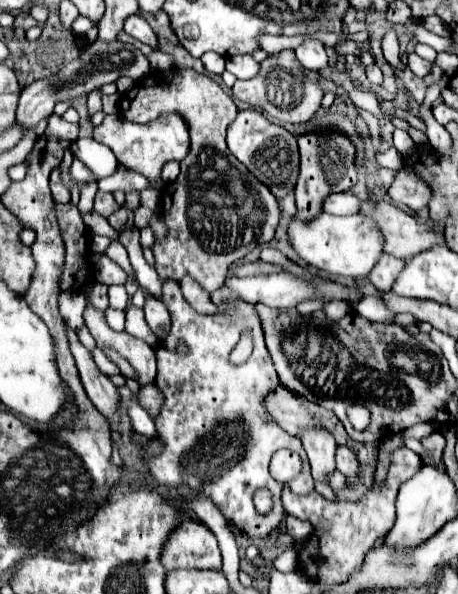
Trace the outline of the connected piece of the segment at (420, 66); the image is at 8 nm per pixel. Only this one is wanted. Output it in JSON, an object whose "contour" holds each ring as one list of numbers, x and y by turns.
{"contour":[[413,52,408,55,408,67,414,71,416,77,426,77,426,75,430,73,432,63,426,61,426,59,422,59,422,57,418,57,418,55]]}

